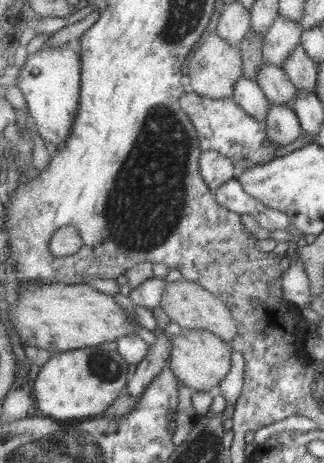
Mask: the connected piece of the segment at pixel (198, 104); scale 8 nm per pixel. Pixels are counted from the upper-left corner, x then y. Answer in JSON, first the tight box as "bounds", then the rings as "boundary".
{"bounds":[179,91,278,172],"boundary":[[[187,91],[183,93],[179,102],[198,132],[202,151],[217,151],[219,154],[227,156],[233,160],[233,164],[238,166],[239,172],[243,171],[241,168],[243,162],[245,163],[244,170],[247,170],[247,168],[253,168],[259,164],[267,164],[275,158],[275,150],[278,146],[269,142],[267,138],[266,121],[257,121],[257,119],[247,115],[234,97],[213,99]]]}

